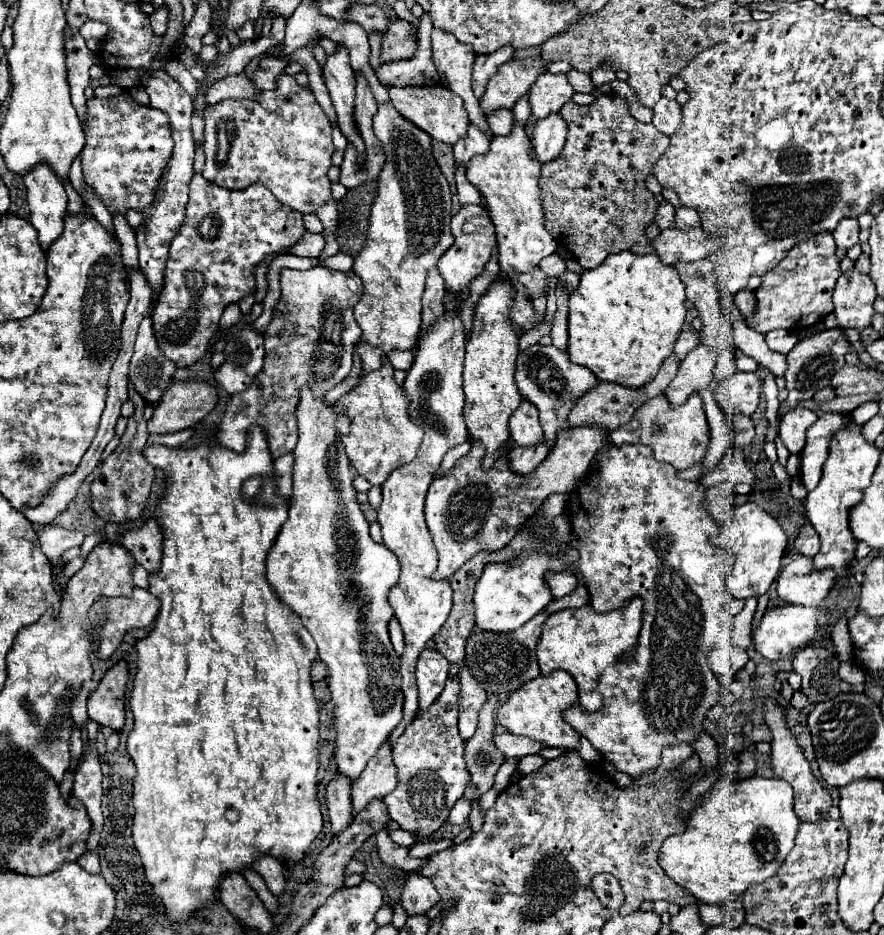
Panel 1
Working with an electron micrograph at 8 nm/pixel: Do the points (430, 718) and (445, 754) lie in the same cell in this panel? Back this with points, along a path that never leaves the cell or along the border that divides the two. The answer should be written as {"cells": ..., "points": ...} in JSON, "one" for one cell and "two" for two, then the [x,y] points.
{"cells":"one","points":[[432,736]]}

